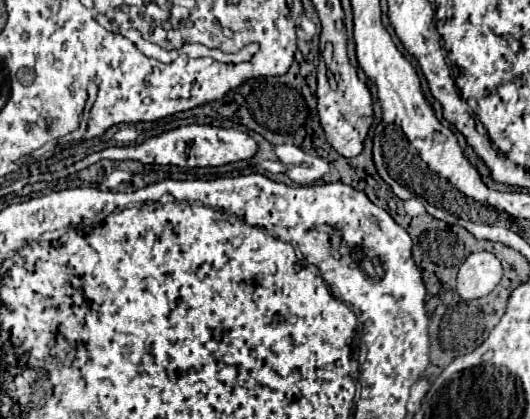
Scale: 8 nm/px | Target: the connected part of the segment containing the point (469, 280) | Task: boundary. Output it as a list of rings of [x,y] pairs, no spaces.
[[[474,252],[470,254],[456,278],[456,292],[464,300],[474,300],[490,294],[502,280],[502,264],[492,252]]]

